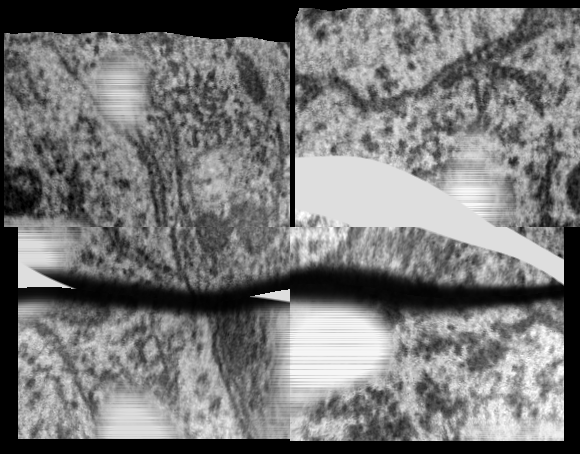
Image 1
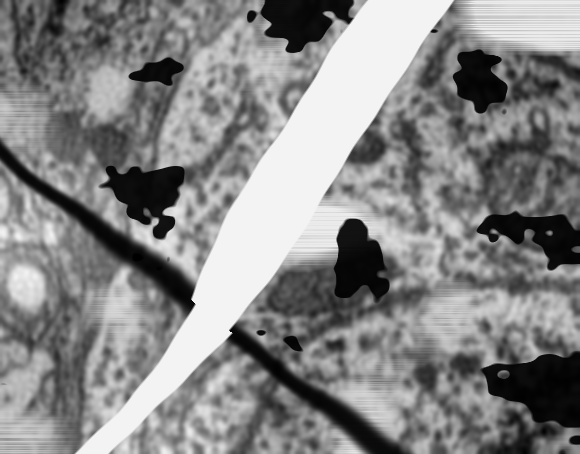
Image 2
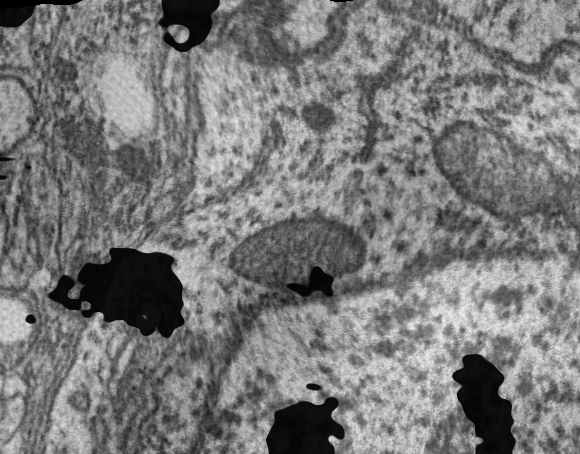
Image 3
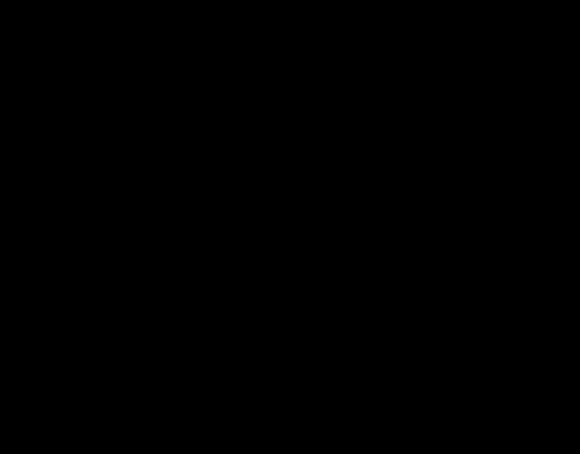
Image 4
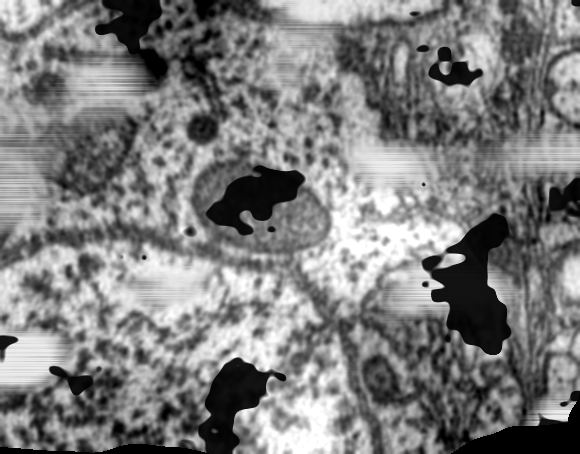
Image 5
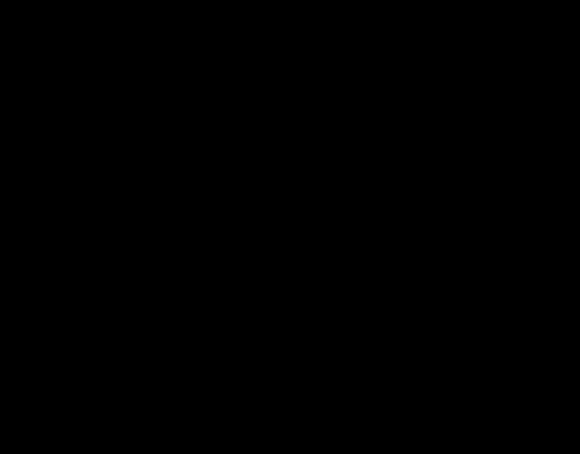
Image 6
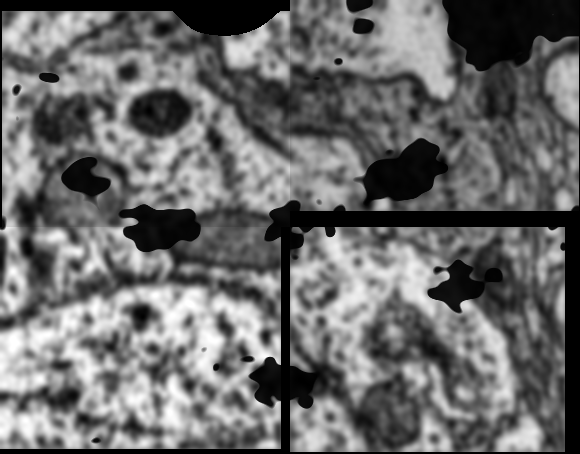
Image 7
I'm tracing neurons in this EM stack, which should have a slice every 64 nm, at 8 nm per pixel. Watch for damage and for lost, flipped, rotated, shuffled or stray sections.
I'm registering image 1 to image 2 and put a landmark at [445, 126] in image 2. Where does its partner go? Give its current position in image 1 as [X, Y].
[518, 157]

